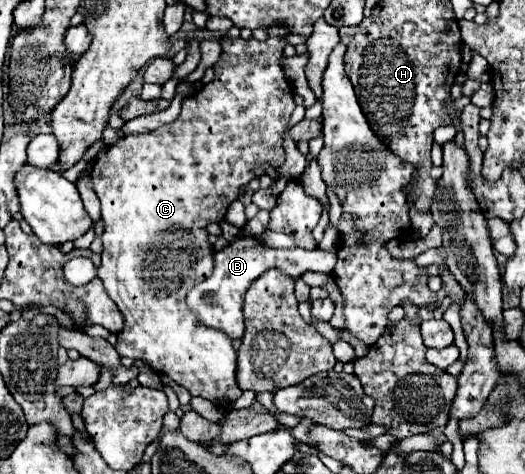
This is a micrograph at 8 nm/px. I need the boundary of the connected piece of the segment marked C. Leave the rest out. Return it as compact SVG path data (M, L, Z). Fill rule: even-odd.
M273 23L273 27L267 29L267 39L265 41L257 41L257 39L231 39L227 35L223 35L219 39L221 43L221 55L217 59L217 63L213 65L215 69L215 79L211 83L207 83L201 91L197 91L195 95L189 95L183 99L181 103L181 113L179 117L169 123L169 125L161 125L159 129L151 131L151 133L143 133L143 135L129 135L129 137L123 137L119 143L115 143L113 147L109 147L103 155L99 155L97 163L93 165L93 171L91 171L91 183L93 183L93 191L95 195L99 197L101 201L101 215L103 215L103 221L105 221L105 233L103 233L103 263L97 271L99 279L103 281L109 297L115 301L115 305L119 307L125 323L123 323L123 329L121 333L117 335L117 353L121 357L131 357L131 359L139 359L139 361L145 361L153 371L157 373L163 373L167 377L171 377L177 385L185 387L193 397L203 397L203 399L209 399L209 401L215 401L215 403L227 403L227 401L235 401L241 397L241 389L237 387L237 381L235 381L235 367L237 367L237 353L233 351L231 347L231 341L225 333L213 329L213 327L205 327L203 323L197 323L197 315L193 315L193 311L189 311L187 303L185 303L185 295L201 281L201 279L207 279L209 277L209 271L213 271L213 247L211 243L207 241L207 225L209 223L221 223L223 217L225 217L225 211L227 207L239 197L239 187L247 185L251 179L255 179L253 175L253 169L263 165L263 163L269 163L273 169L279 169L285 161L285 151L283 151L283 131L289 123L289 117L295 109L295 101L293 101L293 89L283 73L283 67L281 67L281 59L283 59L283 49L287 45L285 37L289 35L289 31L285 31L285 27L281 27L281 23Z

